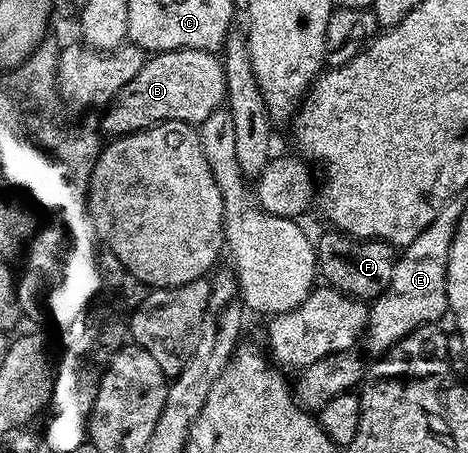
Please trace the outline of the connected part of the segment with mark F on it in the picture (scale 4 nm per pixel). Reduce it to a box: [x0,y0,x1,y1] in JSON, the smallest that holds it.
[316,232,395,300]

